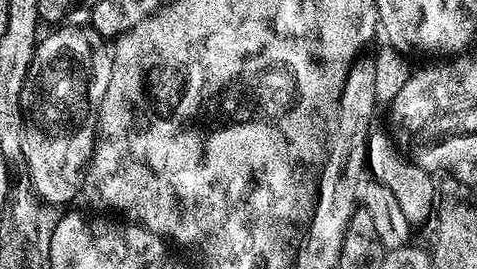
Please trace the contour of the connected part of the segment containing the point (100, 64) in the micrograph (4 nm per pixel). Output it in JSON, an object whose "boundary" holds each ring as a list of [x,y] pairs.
{"boundary":[[[57,27],[37,42],[37,50],[27,71],[25,86],[21,92],[21,114],[25,117],[23,151],[21,160],[27,163],[33,190],[46,206],[65,205],[82,192],[85,170],[93,157],[93,148],[99,140],[99,122],[103,95],[107,95],[107,83],[111,83],[113,55],[106,38],[100,37],[92,27],[65,29]]]}

